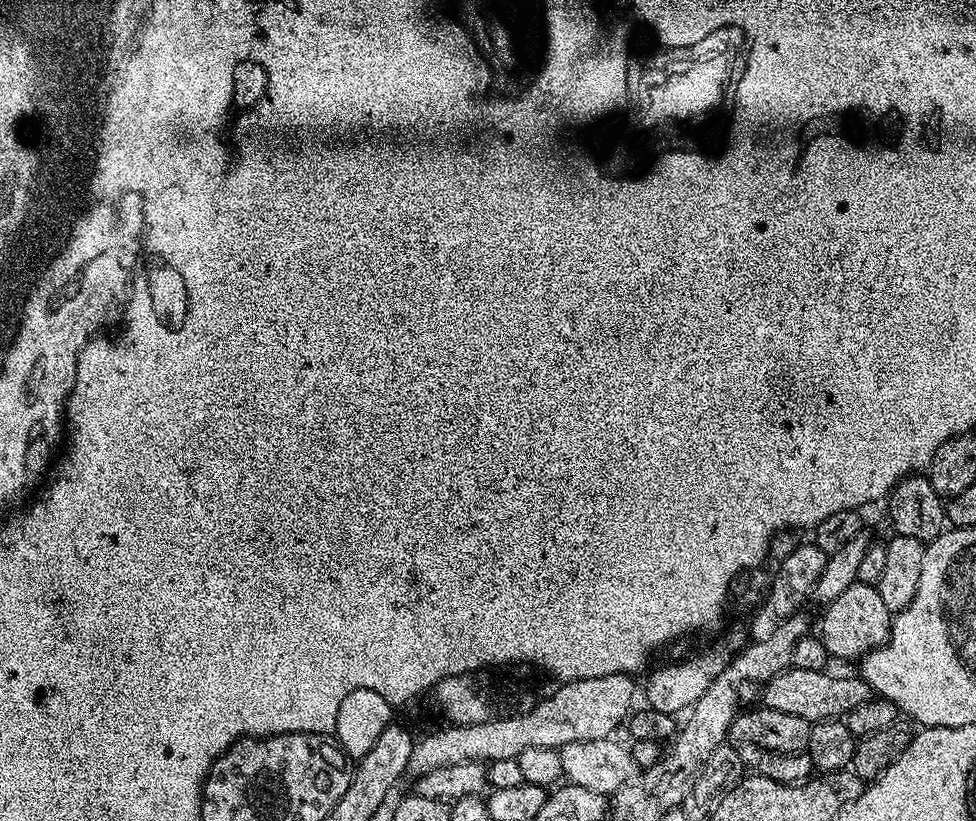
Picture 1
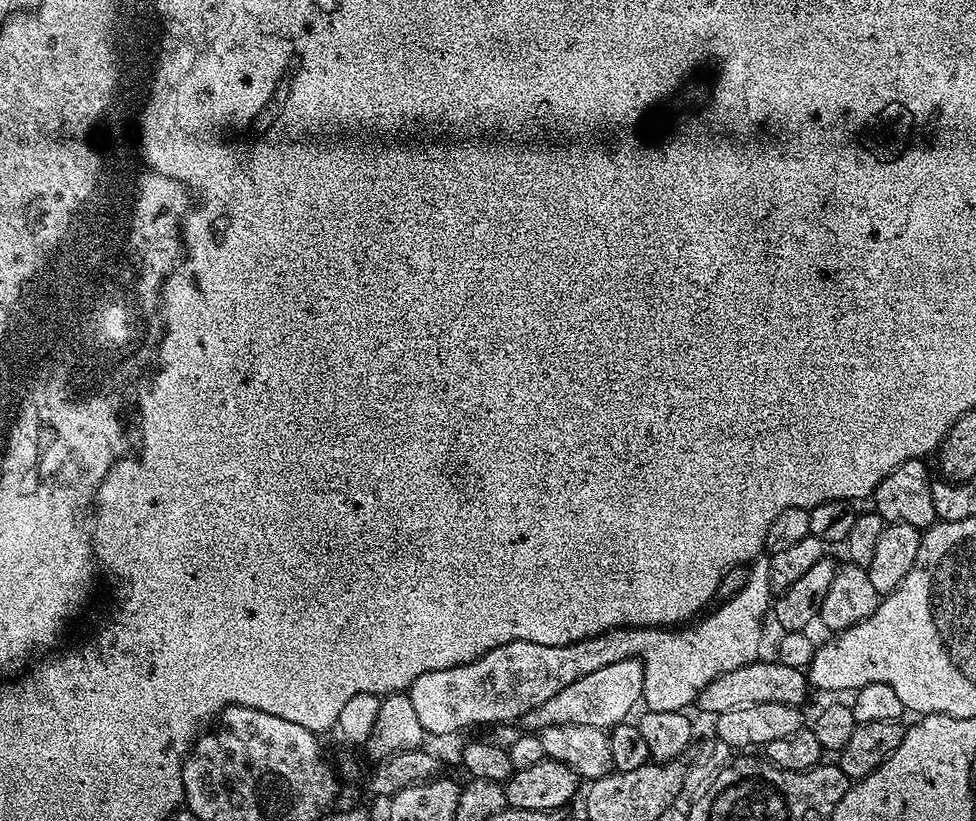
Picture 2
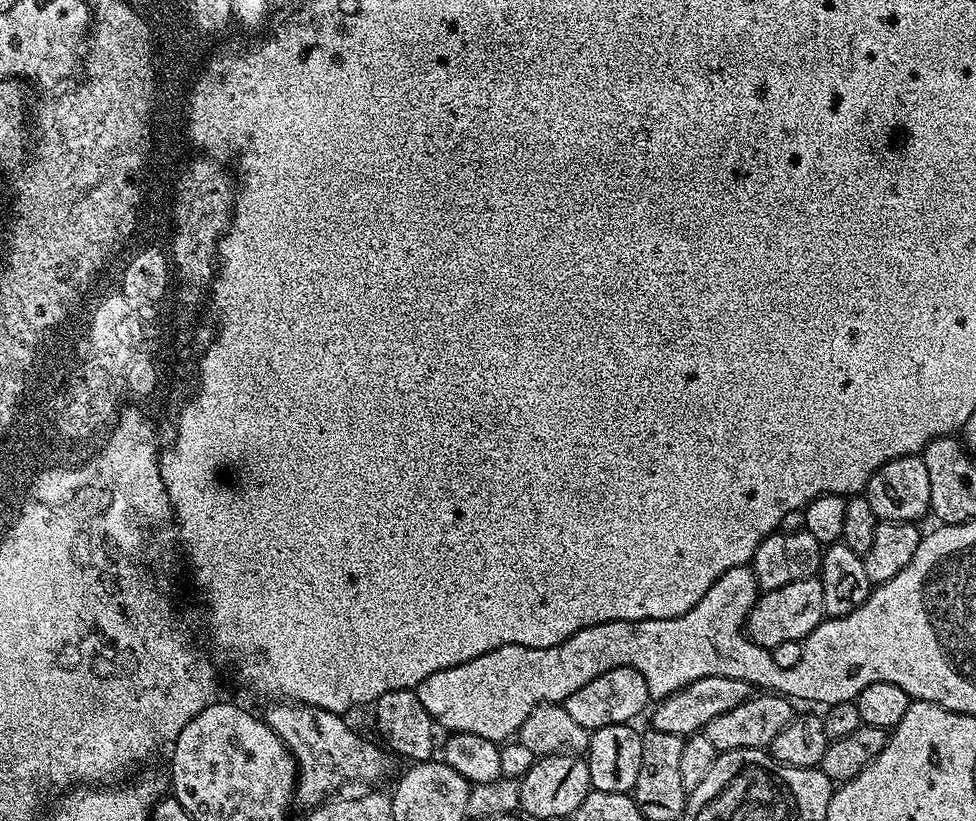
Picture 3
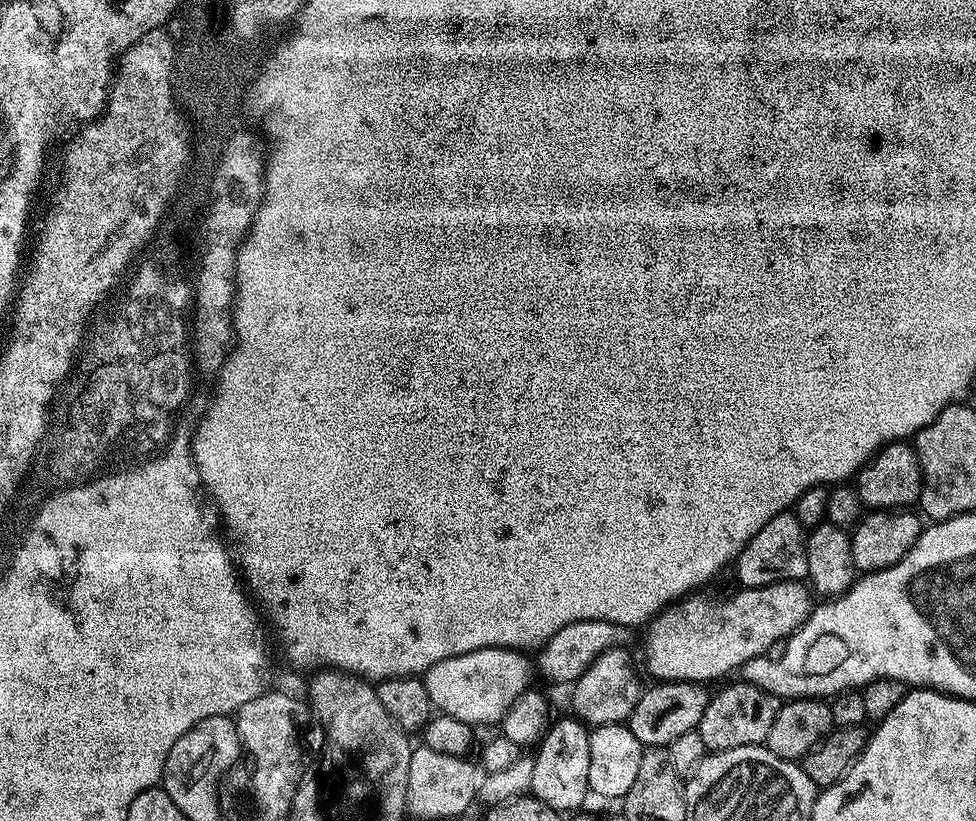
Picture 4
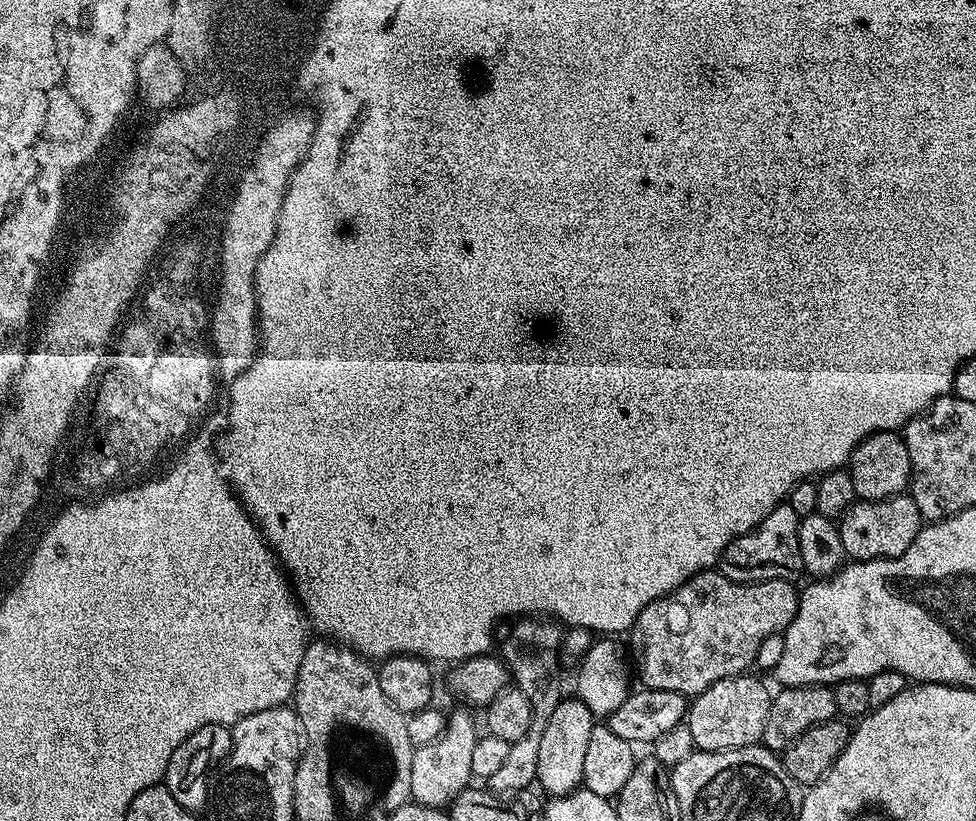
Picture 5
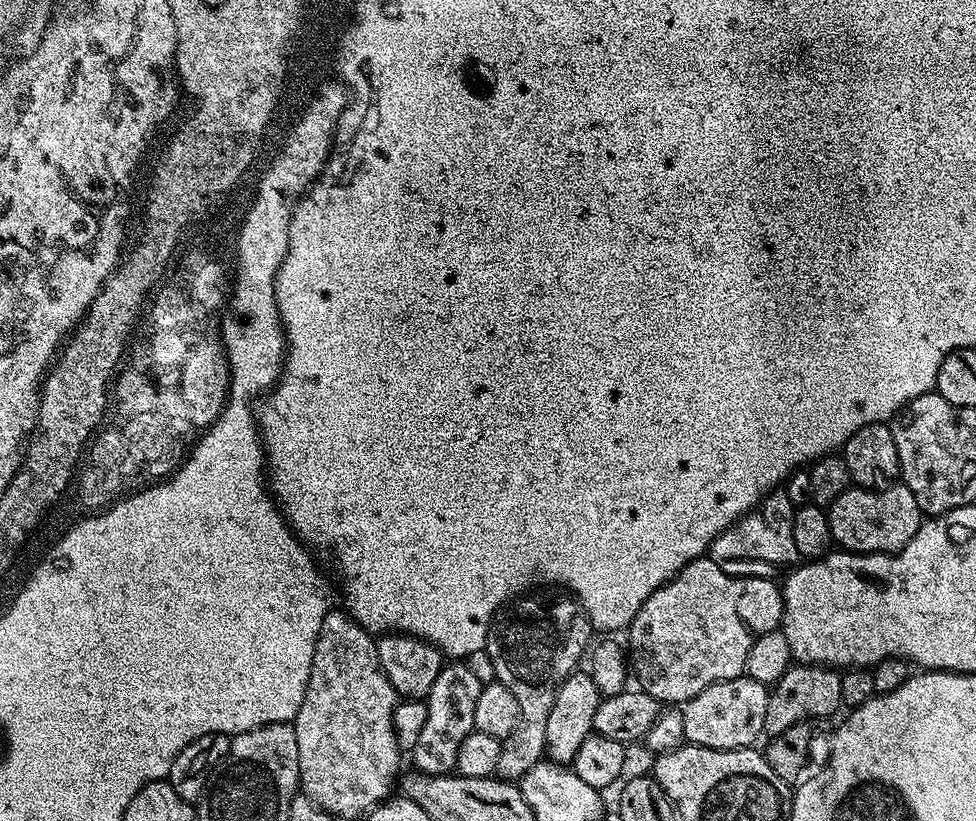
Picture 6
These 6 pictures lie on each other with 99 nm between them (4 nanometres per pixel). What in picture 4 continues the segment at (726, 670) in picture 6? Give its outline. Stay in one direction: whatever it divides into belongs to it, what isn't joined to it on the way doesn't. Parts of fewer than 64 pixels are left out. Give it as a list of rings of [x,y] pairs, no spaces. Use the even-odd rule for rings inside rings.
[[[783,580],[770,586],[740,588],[728,601],[703,600],[700,594],[692,594],[665,608],[647,625],[644,664],[649,674],[660,682],[709,682],[731,668],[743,669],[746,662],[765,655],[770,646],[787,641],[800,629],[801,618],[810,611],[810,604],[804,601],[809,589],[796,588],[800,587],[793,581]]]

